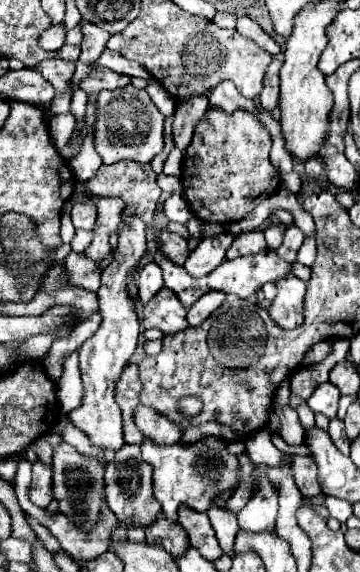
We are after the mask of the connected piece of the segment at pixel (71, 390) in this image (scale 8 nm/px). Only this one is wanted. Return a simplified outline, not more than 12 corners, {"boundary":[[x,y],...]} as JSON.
{"boundary":[[78,352],[64,364],[56,398],[62,414],[82,406]]}

